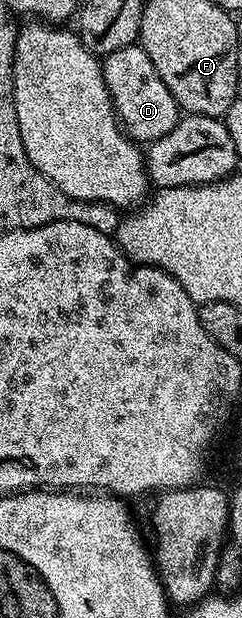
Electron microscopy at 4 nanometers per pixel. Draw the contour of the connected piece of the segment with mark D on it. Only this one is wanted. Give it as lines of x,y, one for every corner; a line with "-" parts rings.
139,43
107,54
102,64
106,87
112,96
116,115
122,122
124,132
133,141
151,143
162,139
166,131
174,131
182,116
180,104
174,99
174,95
170,95
170,87
162,83
158,71
154,71
154,63
150,63
150,55
146,55

